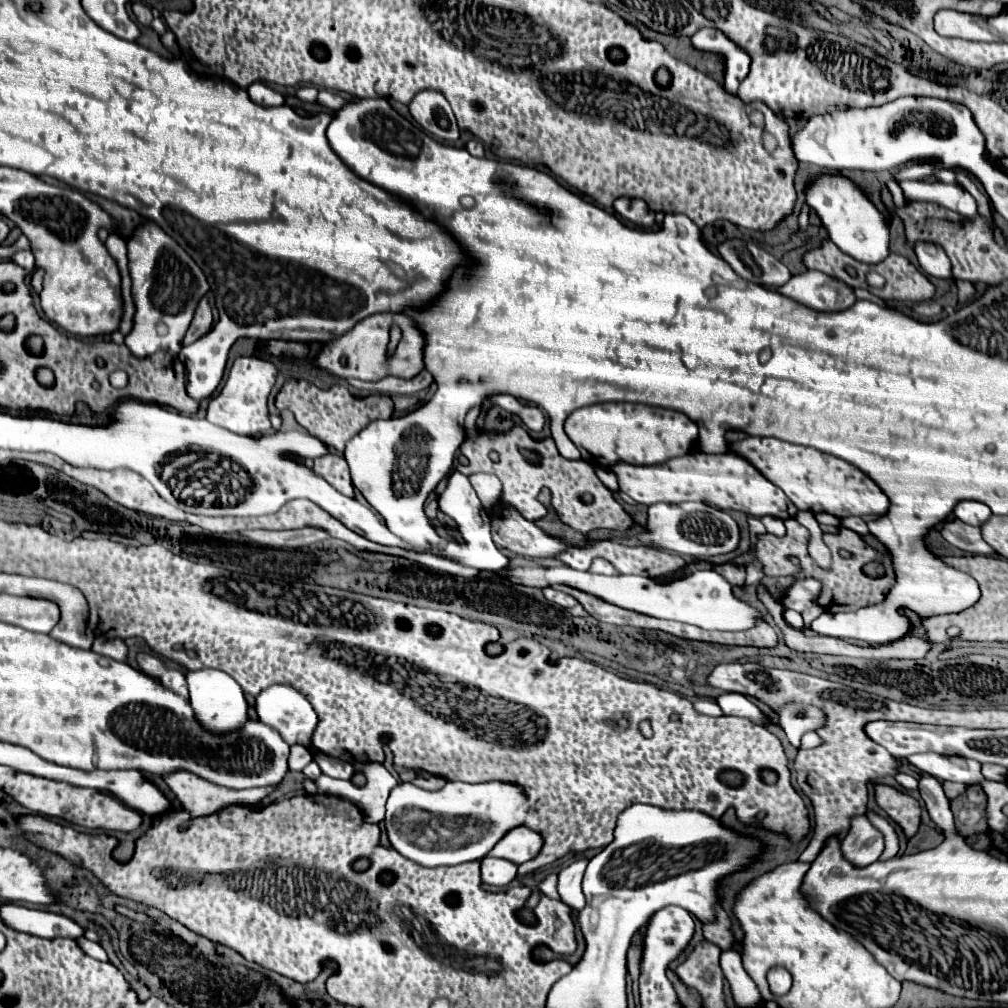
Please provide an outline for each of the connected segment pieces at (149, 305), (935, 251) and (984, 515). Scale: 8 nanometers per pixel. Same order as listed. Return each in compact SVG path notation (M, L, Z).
M153 221L145 223L127 241L131 293L135 303L133 329L125 335L125 345L135 357L149 357L155 351L179 353L183 333L191 323L199 297L209 291L209 283L195 261L177 245L175 239L167 237Z
M919 243L915 247L915 255L919 259L921 269L937 279L951 279L951 263L943 249L939 245L929 245L929 243Z
M961 501L953 513L967 525L983 525L991 517L991 509L977 501L965 501L965 503Z

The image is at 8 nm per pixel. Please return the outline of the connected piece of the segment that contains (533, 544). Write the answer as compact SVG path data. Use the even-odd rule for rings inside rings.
M505 509L503 515L499 517L499 521L493 519L493 541L495 545L501 545L503 549L517 553L517 555L525 555L525 557L555 557L565 549L565 543L561 539L555 539L547 533L543 533L535 523L523 519L515 509Z

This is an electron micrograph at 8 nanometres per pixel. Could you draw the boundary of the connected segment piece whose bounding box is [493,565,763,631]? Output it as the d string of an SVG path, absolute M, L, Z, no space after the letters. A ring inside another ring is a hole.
M507 567L501 571L493 571L497 577L513 583L513 585L525 585L525 587L535 587L535 589L545 589L545 587L555 587L555 585L567 585L573 589L579 589L583 593L595 595L611 605L637 611L649 617L657 619L669 619L669 621L679 621L679 623L689 623L705 631L747 631L757 625L759 619L763 619L763 613L757 611L755 607L739 601L731 593L731 585L723 581L715 571L703 569L695 571L689 577L675 579L669 583L659 583L657 579L651 577L641 577L641 575L597 575L589 571L575 571L571 567Z

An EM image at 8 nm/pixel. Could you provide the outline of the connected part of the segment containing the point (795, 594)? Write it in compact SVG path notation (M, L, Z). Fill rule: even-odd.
M799 579L793 581L791 587L787 587L781 605L785 609L793 609L801 613L805 607L817 603L819 593L821 593L821 583L817 579Z

